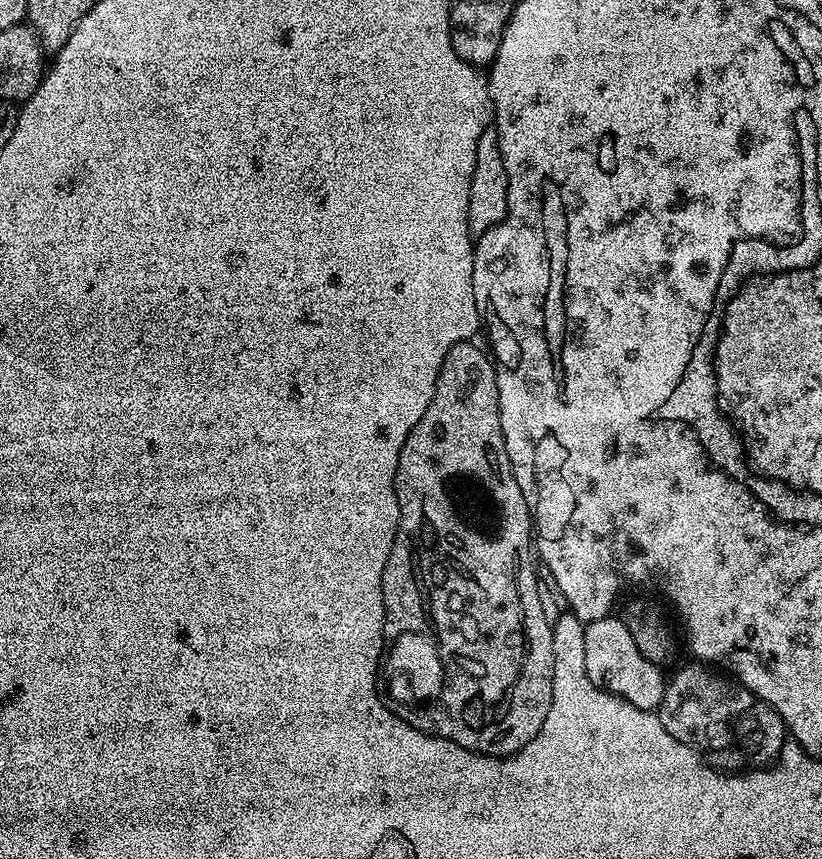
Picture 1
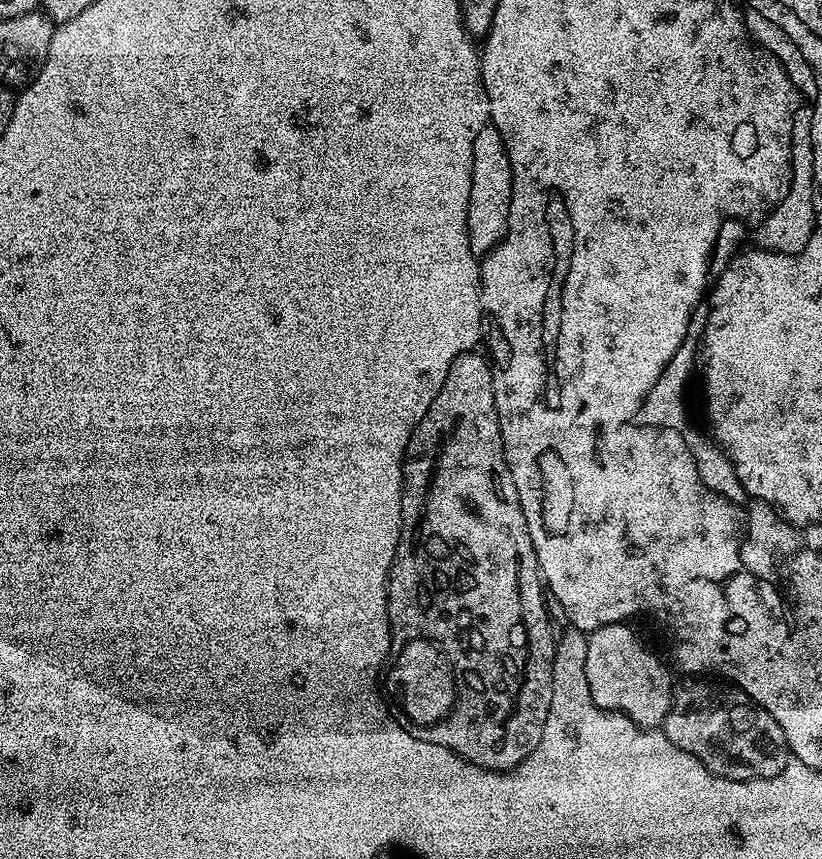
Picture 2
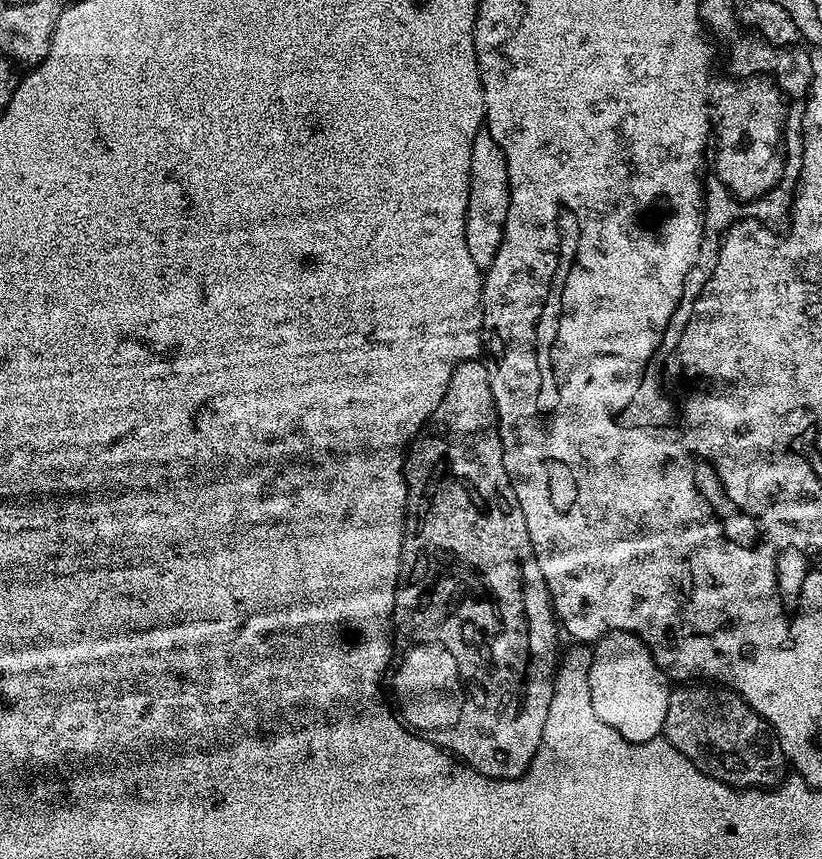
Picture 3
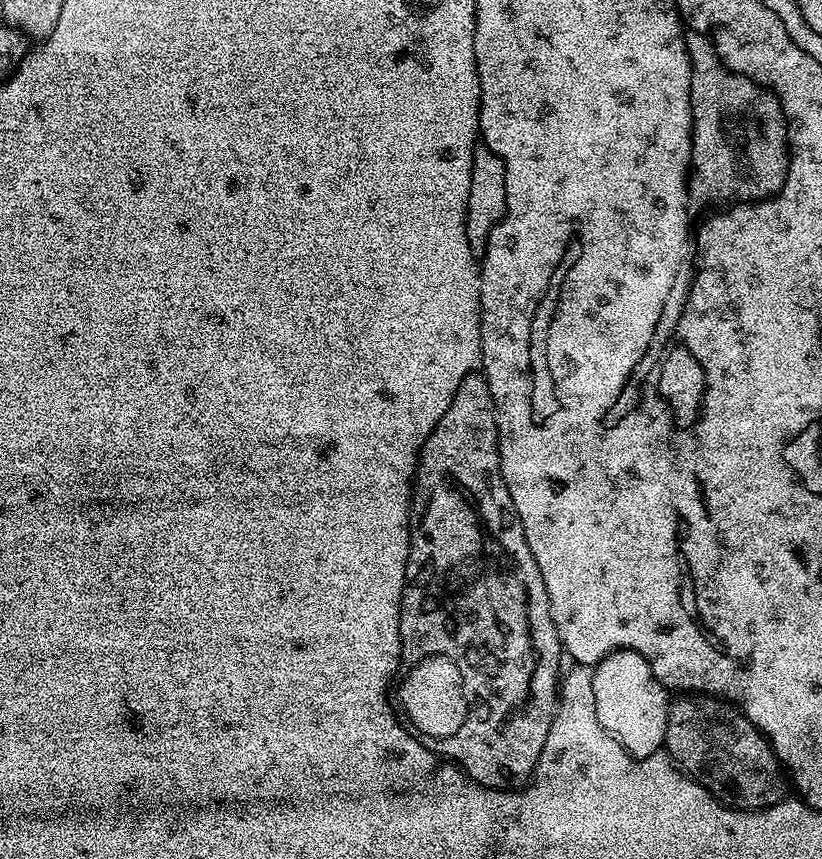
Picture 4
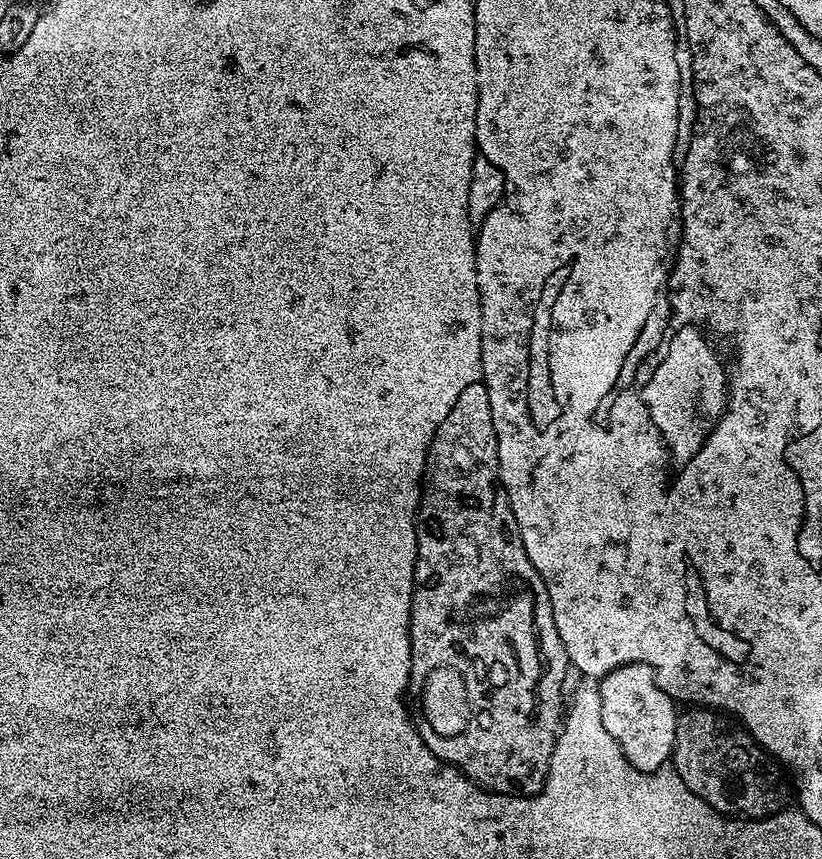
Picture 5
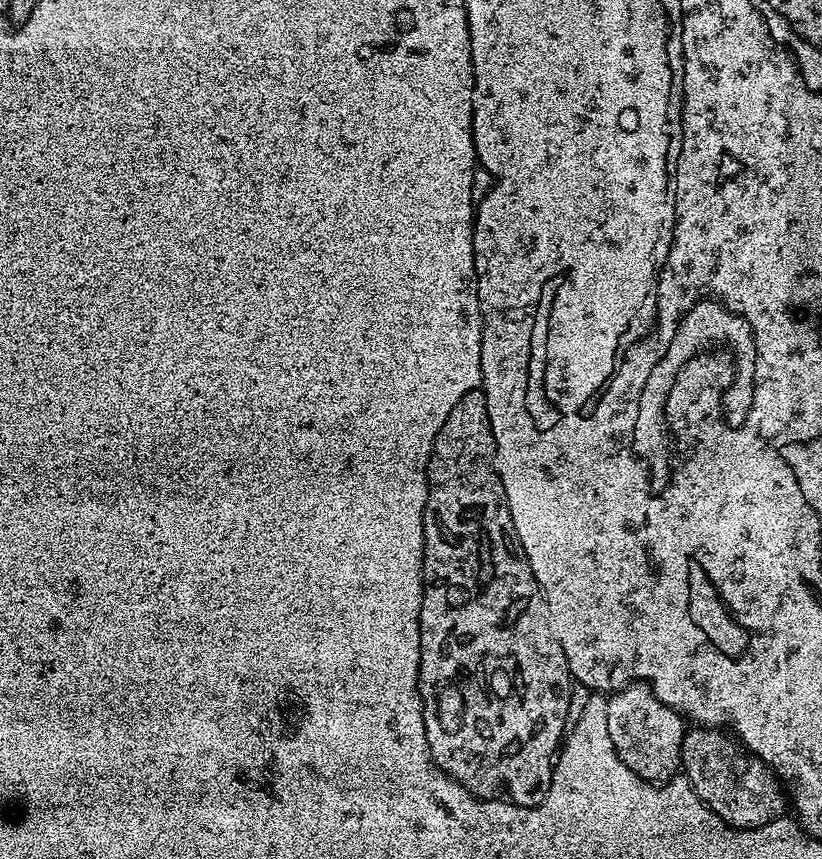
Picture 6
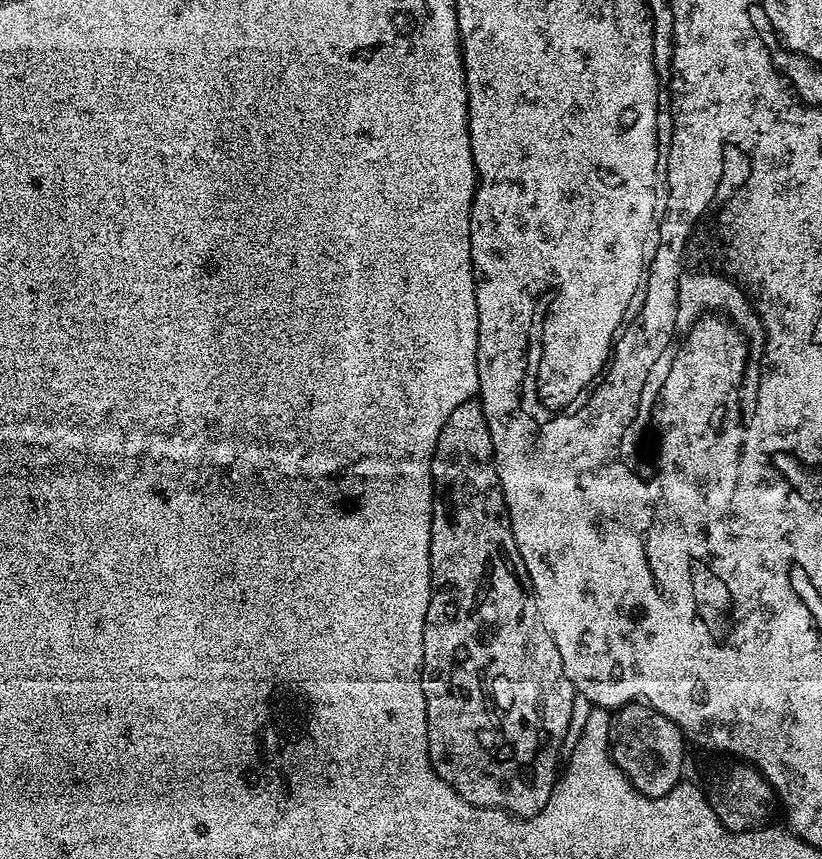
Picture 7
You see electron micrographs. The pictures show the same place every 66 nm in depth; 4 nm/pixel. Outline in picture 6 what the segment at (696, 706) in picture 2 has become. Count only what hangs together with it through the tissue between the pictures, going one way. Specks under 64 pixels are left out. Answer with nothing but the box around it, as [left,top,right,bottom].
[680,726,786,828]

